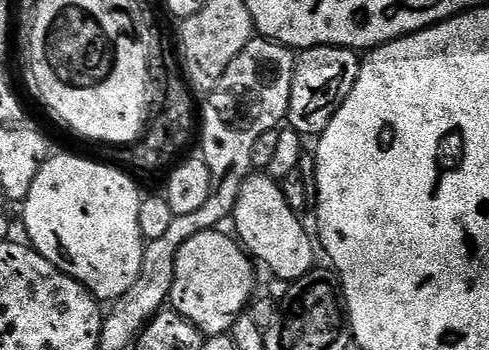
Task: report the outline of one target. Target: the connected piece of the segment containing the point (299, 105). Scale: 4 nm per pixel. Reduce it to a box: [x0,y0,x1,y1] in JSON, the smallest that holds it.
[288,46,362,138]

